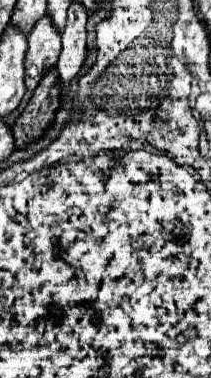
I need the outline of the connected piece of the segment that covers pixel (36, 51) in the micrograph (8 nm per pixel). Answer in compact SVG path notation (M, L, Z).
M45 16L41 18L33 32L27 36L27 42L29 42L29 48L27 48L27 56L25 56L25 68L35 68L37 70L37 76L33 78L25 78L25 86L29 92L33 92L41 78L57 66L57 56L61 52L61 36L59 32L53 28L51 20Z

